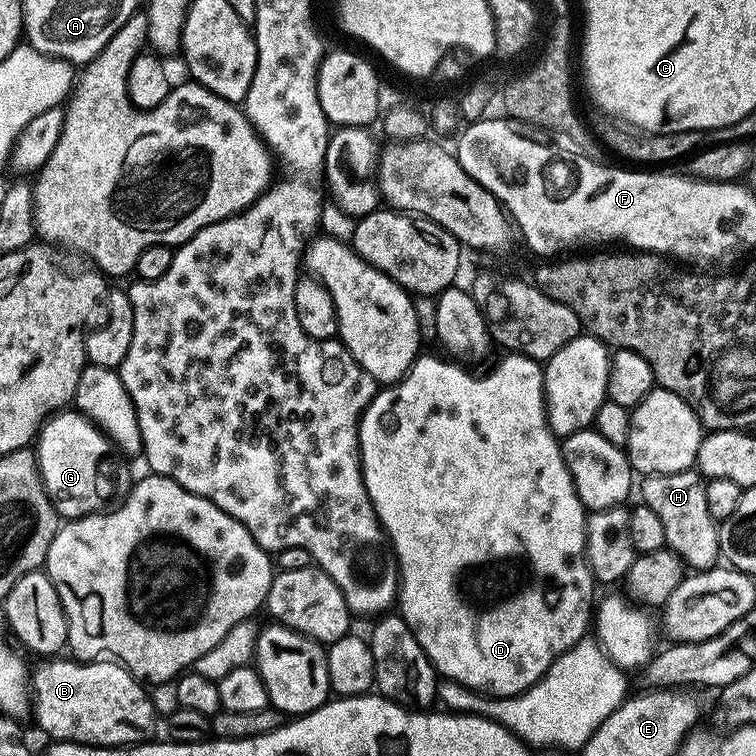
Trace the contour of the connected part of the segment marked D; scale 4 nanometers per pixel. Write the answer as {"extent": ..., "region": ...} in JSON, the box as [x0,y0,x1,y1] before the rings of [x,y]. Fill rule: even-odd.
{"extent":[360,354,598,698],"region":[[[427,354],[417,356],[408,373],[404,375],[403,380],[381,387],[376,395],[372,397],[368,407],[365,408],[364,415],[360,418],[360,466],[364,470],[364,485],[366,486],[366,494],[376,511],[376,517],[380,520],[381,526],[384,527],[384,535],[390,541],[390,548],[394,553],[394,563],[398,569],[398,614],[406,622],[406,626],[410,626],[418,646],[422,646],[422,650],[428,655],[428,660],[431,662],[432,667],[436,669],[443,679],[458,682],[462,686],[471,688],[472,691],[481,693],[489,698],[517,696],[530,686],[534,686],[534,682],[538,682],[542,678],[542,674],[546,674],[546,670],[551,666],[552,661],[558,659],[563,652],[569,652],[579,640],[585,639],[589,635],[590,625],[594,620],[592,591],[598,588],[597,581],[594,579],[592,570],[588,565],[588,554],[586,552],[586,530],[588,529],[589,513],[576,493],[572,475],[564,461],[564,450],[561,441],[552,433],[552,427],[548,425],[548,408],[544,405],[543,367],[537,361],[530,359],[529,356],[504,354],[504,357],[485,376],[471,376],[466,369],[459,368],[459,366],[464,366],[453,362],[451,359],[443,359],[439,360],[438,357],[427,356]]]}

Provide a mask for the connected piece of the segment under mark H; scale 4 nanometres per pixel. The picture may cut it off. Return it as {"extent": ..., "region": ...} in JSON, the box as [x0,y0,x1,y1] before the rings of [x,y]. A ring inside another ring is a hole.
{"extent":[638,471,721,569],"region":[[[699,471],[643,477],[638,484],[638,496],[639,492],[639,499],[650,506],[654,514],[658,514],[658,519],[665,527],[667,547],[677,552],[689,569],[717,567],[721,559],[720,530],[718,521],[710,514],[710,506],[706,502],[706,480]]]}

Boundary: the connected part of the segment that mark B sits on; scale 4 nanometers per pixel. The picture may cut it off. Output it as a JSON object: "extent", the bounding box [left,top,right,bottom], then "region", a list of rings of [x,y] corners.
{"extent":[30,658,158,748],"region":[[[48,658],[30,676],[30,712],[52,742],[122,748],[149,739],[158,715],[149,689],[111,658],[81,662]]]}

